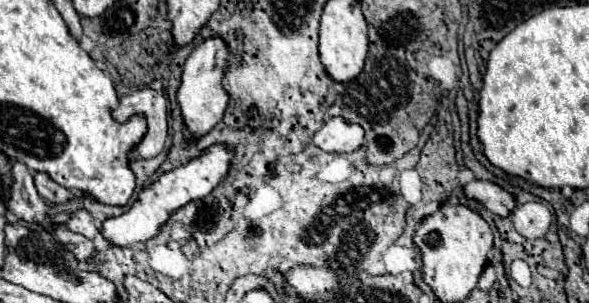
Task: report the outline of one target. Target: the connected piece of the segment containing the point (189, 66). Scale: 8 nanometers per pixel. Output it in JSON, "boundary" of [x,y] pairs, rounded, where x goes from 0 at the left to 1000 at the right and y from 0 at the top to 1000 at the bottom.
{"boundary":[[[357,125],[357,132],[346,132],[343,145],[336,145],[312,211],[309,277],[299,304],[299,330],[309,363],[309,396],[312,396],[312,416],[319,436],[319,449],[316,449],[319,469],[336,469],[346,442],[353,442],[377,396],[377,376],[387,343],[387,310],[380,304],[380,290],[374,277],[380,224],[384,224],[384,185],[387,185],[387,165],[384,165],[380,132]]]}

